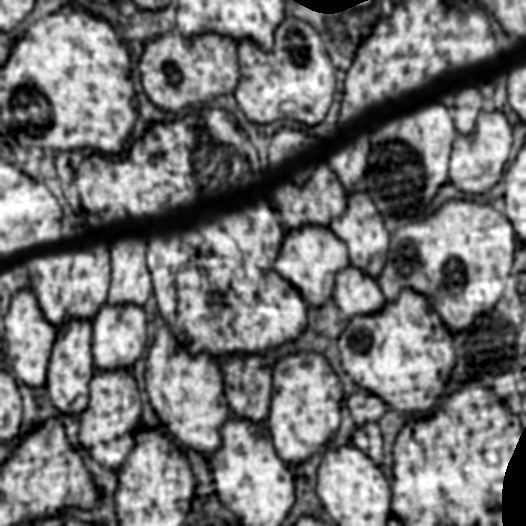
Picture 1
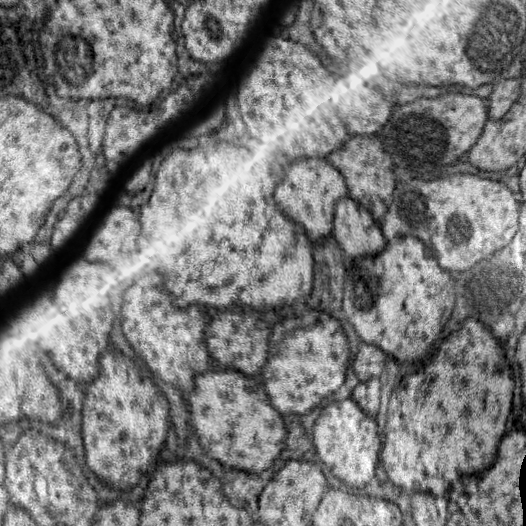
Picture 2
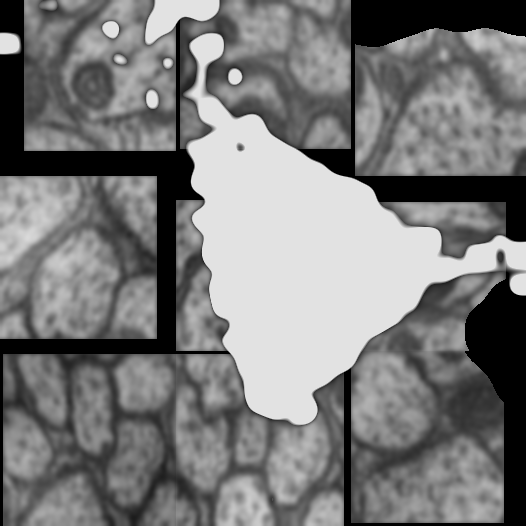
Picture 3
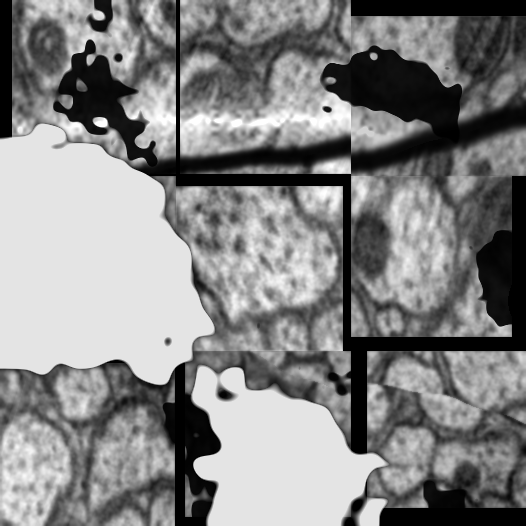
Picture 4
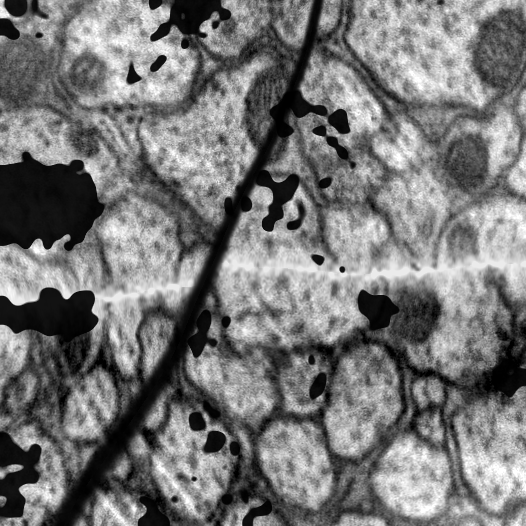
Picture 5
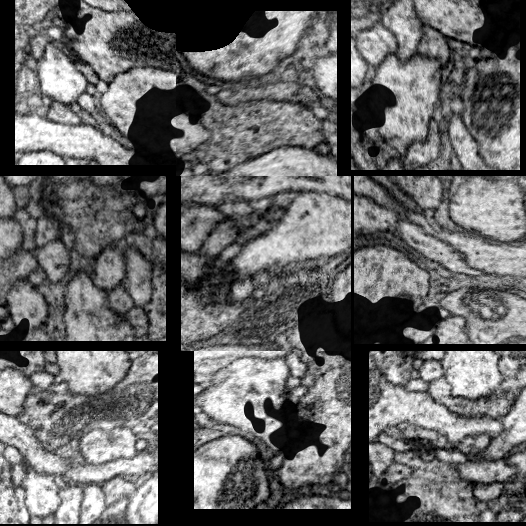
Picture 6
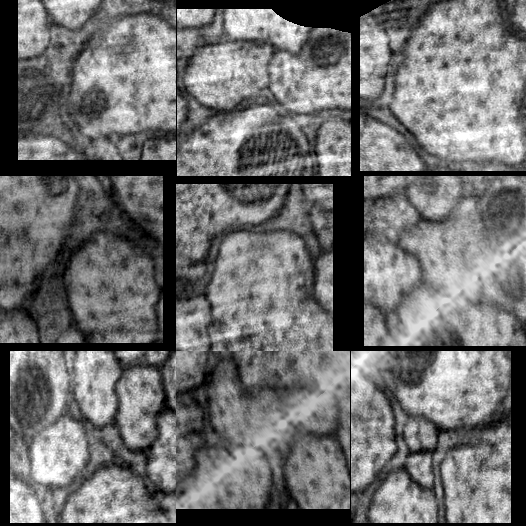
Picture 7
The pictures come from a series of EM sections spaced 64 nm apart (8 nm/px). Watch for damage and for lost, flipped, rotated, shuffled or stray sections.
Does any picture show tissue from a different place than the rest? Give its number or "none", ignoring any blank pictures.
6

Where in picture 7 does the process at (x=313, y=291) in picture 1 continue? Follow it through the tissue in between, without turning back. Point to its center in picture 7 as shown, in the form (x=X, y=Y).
(x=378, y=268)

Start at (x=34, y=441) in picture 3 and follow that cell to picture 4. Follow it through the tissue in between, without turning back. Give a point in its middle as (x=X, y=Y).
(x=82, y=388)

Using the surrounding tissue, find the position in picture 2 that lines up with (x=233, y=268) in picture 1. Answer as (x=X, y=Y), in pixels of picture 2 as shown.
(x=238, y=228)

